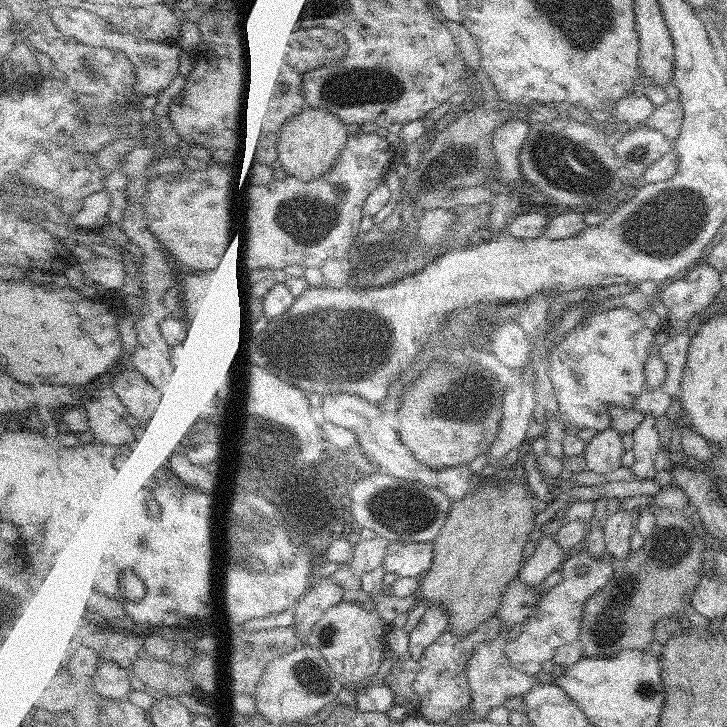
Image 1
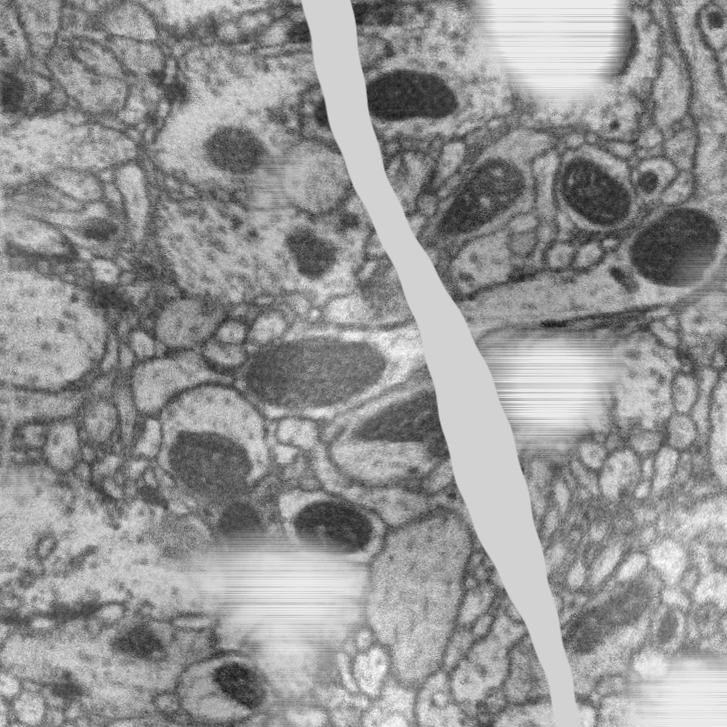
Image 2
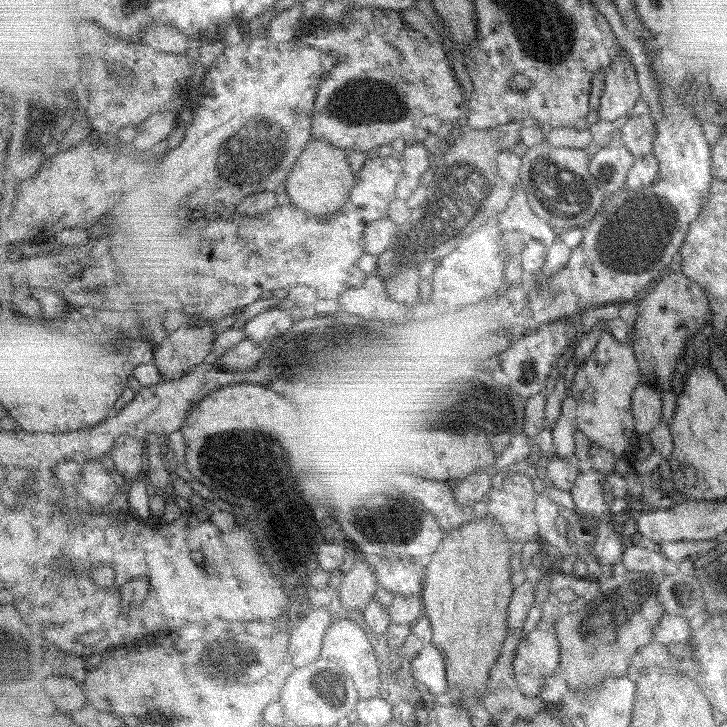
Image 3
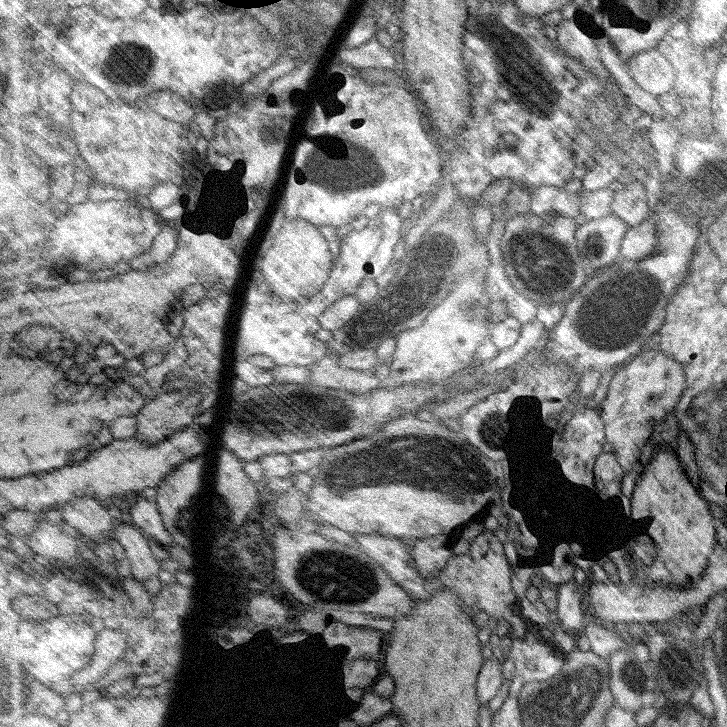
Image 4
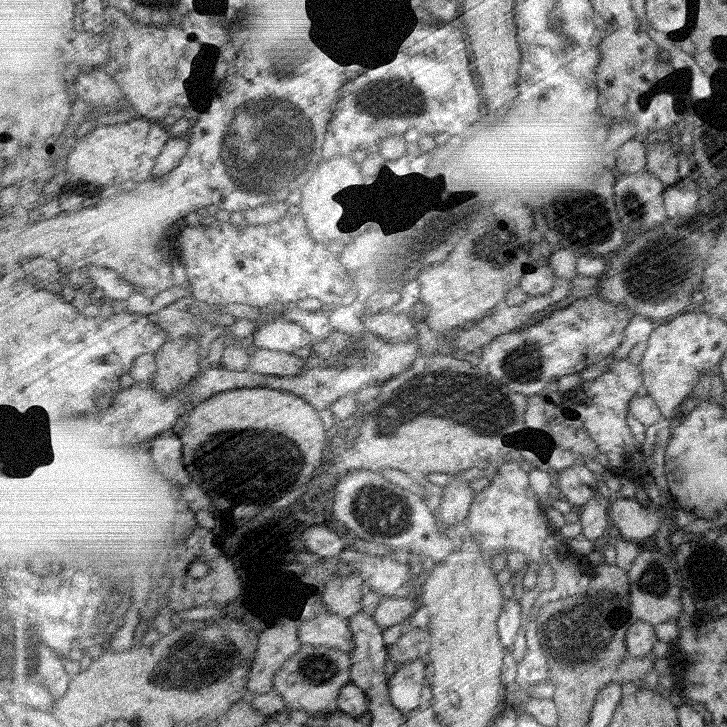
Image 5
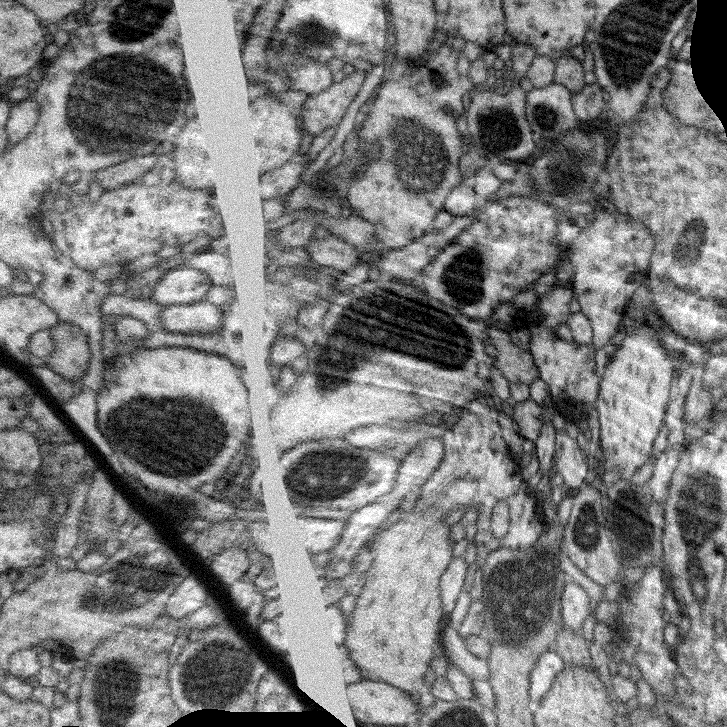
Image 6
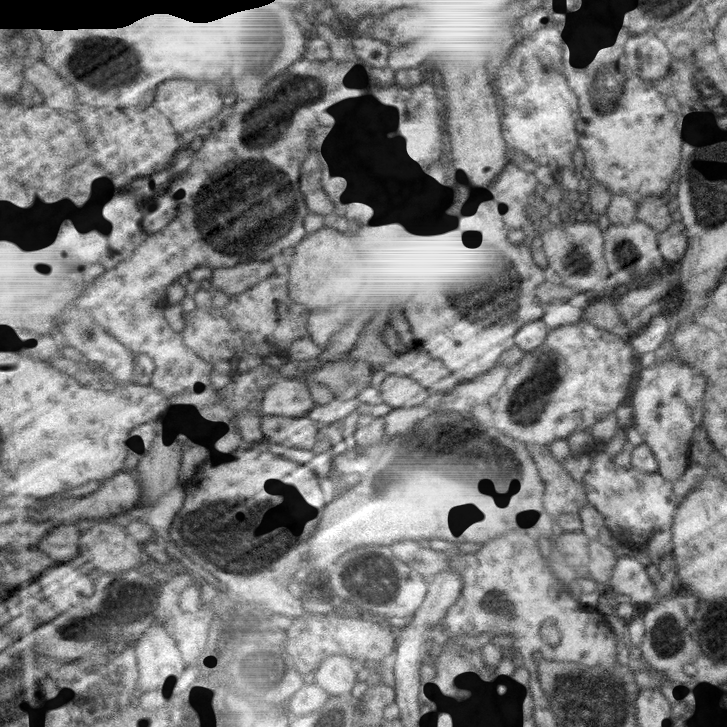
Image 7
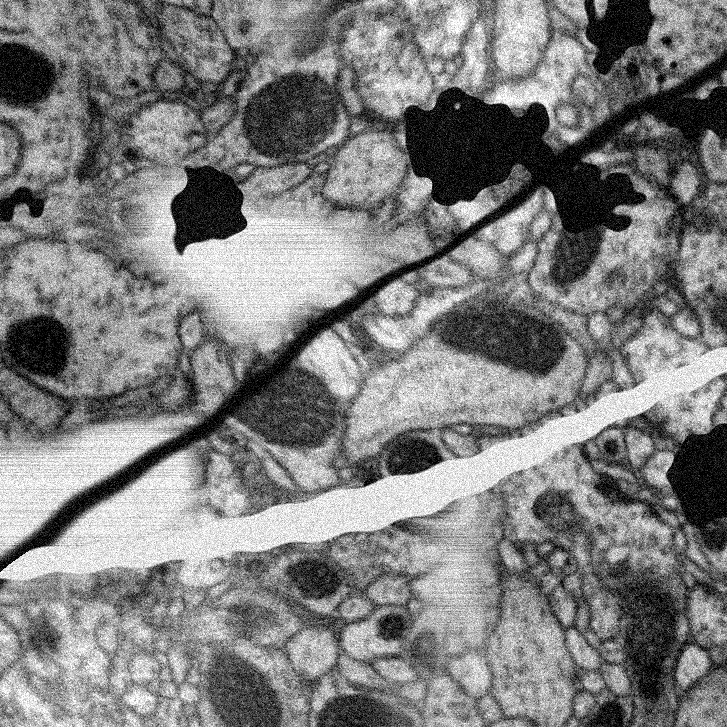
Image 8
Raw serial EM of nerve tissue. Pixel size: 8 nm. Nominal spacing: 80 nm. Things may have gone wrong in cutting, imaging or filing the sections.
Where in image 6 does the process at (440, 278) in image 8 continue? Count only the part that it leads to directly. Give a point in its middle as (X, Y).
(332, 252)

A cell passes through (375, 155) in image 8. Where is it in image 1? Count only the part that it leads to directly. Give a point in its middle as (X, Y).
(315, 141)

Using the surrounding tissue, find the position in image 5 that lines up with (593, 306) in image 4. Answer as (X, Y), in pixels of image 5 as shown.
(636, 263)

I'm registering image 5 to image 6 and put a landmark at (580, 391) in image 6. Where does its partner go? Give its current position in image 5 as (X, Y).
(640, 461)

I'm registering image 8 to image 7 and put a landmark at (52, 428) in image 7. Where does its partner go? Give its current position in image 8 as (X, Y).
(110, 325)

